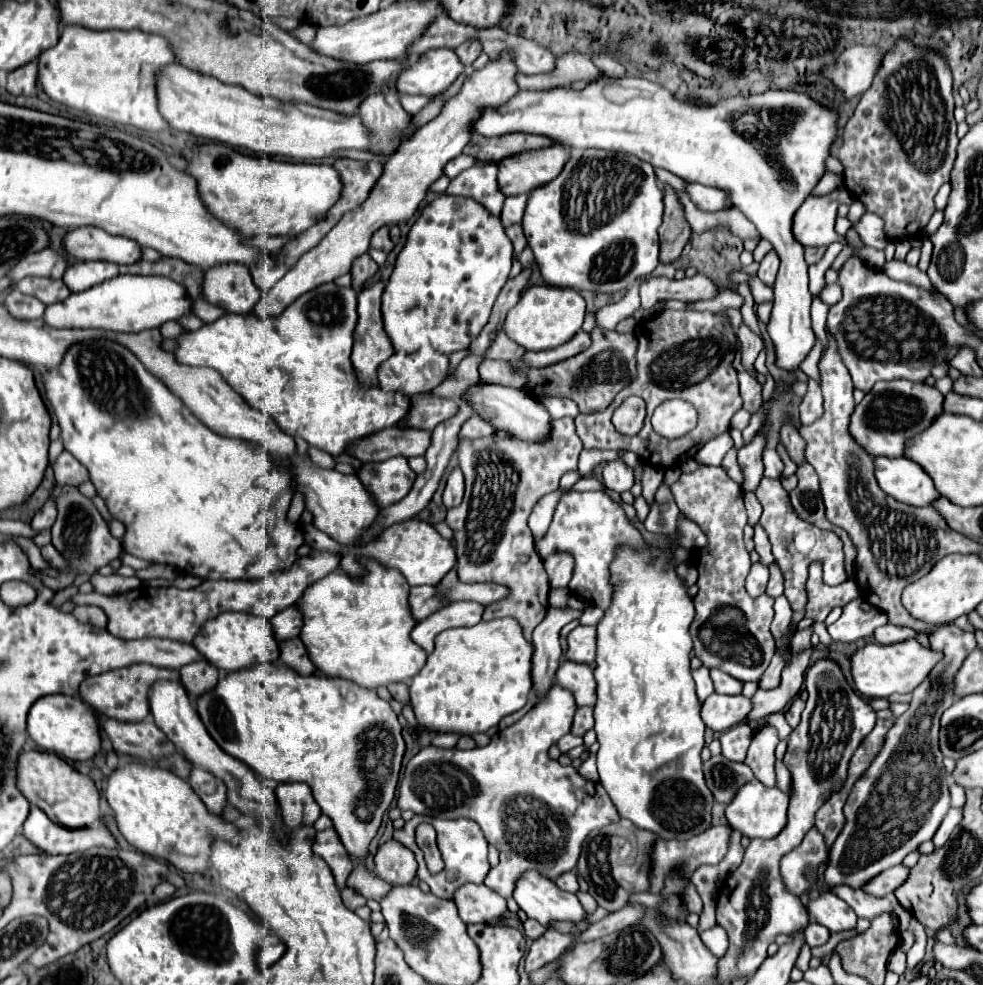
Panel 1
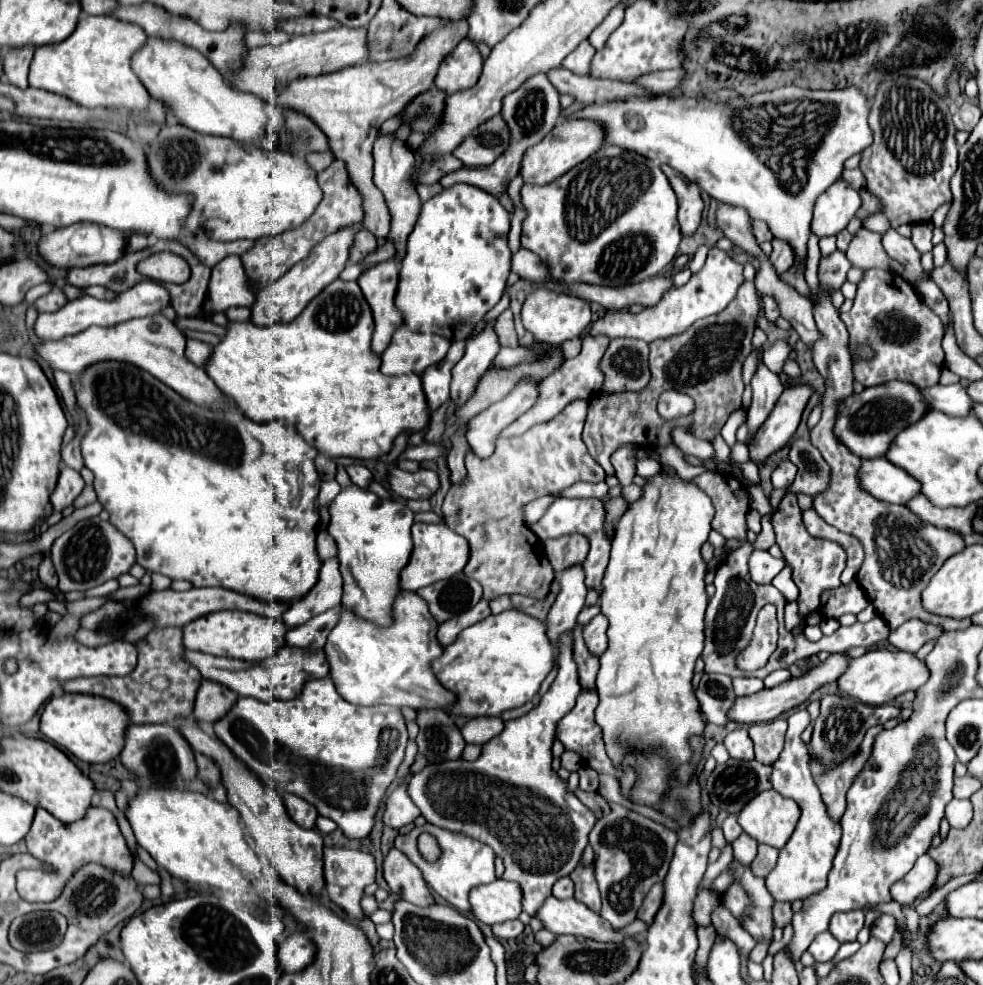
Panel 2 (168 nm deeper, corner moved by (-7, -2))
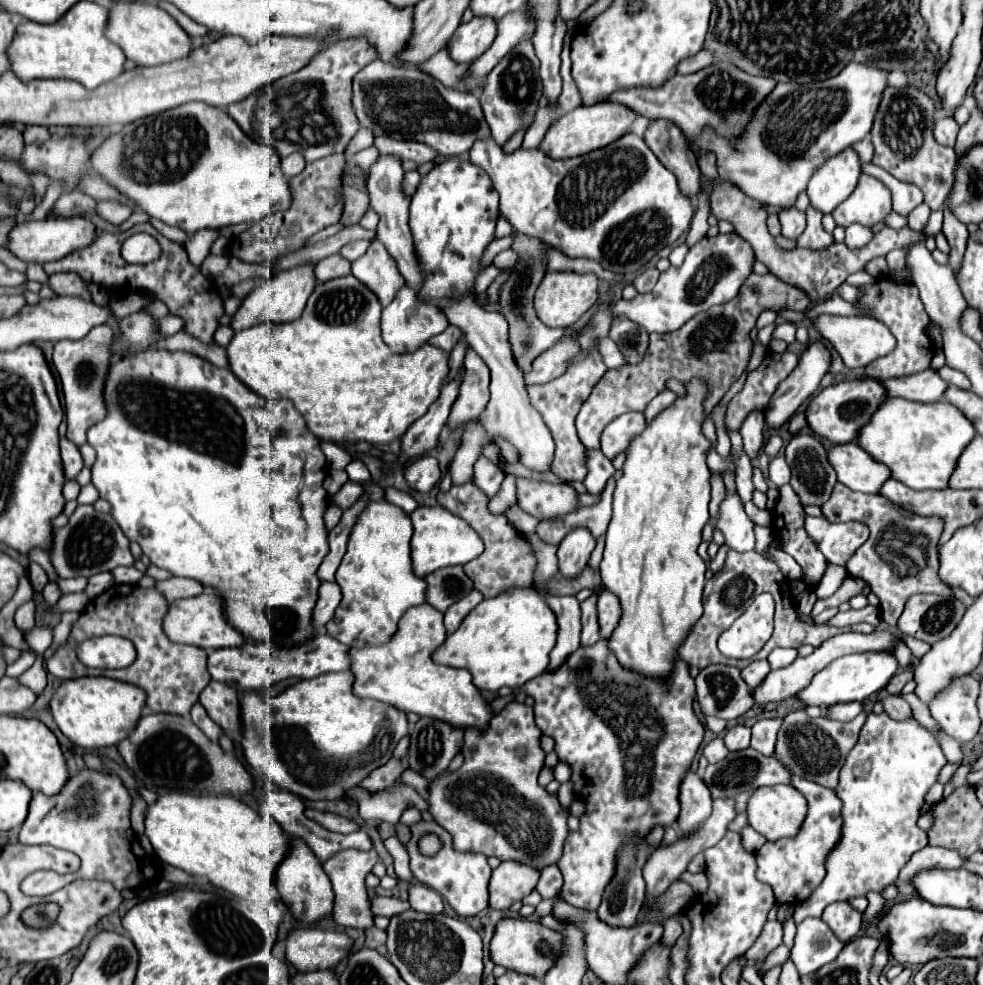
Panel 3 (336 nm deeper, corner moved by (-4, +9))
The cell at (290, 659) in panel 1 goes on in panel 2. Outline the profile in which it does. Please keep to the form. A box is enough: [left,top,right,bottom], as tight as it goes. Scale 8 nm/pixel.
[286,608,340,648]

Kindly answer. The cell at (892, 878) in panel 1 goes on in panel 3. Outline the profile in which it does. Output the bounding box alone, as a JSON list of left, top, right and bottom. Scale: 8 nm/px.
[899,845,965,883]

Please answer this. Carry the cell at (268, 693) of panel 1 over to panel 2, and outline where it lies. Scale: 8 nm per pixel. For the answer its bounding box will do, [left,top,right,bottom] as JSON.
[214,676,408,840]

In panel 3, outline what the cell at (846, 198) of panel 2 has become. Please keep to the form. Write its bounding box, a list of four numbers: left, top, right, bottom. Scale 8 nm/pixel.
[807,149,861,215]

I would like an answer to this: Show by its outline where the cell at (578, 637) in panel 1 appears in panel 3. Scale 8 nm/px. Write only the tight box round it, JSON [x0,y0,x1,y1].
[597,591,621,639]

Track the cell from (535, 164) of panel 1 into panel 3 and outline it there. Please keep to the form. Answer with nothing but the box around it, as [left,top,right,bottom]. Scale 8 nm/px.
[539,101,637,159]

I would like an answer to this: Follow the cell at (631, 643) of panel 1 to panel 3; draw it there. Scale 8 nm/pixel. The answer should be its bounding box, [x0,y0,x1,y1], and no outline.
[599,381,711,685]

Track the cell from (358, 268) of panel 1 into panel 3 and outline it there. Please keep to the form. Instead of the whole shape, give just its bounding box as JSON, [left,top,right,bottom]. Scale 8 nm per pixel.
[341,185,369,227]

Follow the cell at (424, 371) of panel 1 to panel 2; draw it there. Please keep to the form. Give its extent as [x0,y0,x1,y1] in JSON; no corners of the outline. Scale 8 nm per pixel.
[382,324,450,376]

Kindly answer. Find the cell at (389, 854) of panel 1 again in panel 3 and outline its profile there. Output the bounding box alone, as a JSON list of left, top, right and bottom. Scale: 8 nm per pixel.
[409,883,443,915]

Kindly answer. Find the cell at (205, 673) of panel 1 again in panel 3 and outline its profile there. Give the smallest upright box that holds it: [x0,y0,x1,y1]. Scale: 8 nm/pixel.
[199,681,239,733]

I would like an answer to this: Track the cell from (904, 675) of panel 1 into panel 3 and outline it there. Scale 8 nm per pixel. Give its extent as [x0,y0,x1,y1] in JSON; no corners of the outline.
[797,651,899,707]

